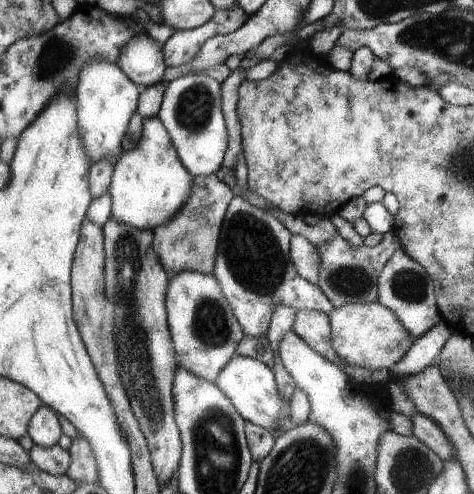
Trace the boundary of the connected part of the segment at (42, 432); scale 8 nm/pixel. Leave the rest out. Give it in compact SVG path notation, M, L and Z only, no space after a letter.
M44 404L31 423L30 437L35 444L45 448L56 447L63 439L62 422L56 410Z

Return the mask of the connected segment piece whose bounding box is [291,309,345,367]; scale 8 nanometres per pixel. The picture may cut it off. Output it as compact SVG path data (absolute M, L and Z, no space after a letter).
M298 310L296 321L291 329L297 336L303 338L316 353L326 357L328 361L344 367L340 356L336 355L331 344L331 318L320 310Z

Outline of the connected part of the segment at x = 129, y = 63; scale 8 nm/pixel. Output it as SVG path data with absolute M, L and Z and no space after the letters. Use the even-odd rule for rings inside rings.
M147 33L134 37L118 64L142 89L160 83L167 68L162 44Z

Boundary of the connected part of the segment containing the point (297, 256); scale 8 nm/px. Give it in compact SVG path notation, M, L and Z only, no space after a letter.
M293 235L291 239L291 260L299 272L299 276L311 283L319 280L319 265L322 257L319 256L318 249L311 244L308 238L301 235Z

